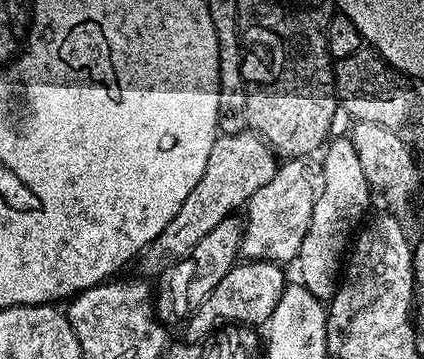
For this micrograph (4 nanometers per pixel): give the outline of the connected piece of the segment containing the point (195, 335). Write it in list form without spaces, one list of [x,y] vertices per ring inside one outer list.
[[[247,260],[236,263],[235,267],[221,278],[221,286],[197,306],[197,310],[185,322],[186,339],[198,342],[207,339],[220,326],[242,324],[244,326],[263,326],[273,314],[277,302],[281,302],[283,289],[287,287],[288,277],[283,277],[284,269],[274,260]]]

